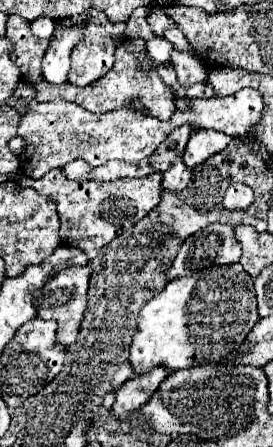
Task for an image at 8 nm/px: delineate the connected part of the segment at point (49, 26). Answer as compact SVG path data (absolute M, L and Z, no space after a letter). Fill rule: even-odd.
M42 16L42 18L34 20L34 22L30 24L30 28L32 28L34 36L38 36L38 38L50 38L50 36L52 36L52 30L54 30L54 20Z

